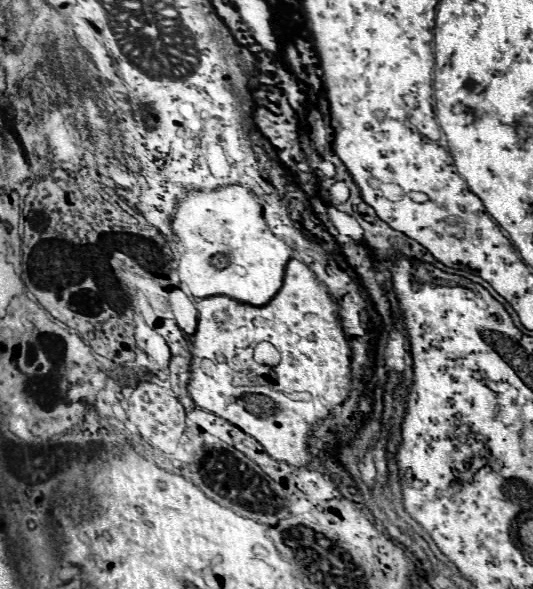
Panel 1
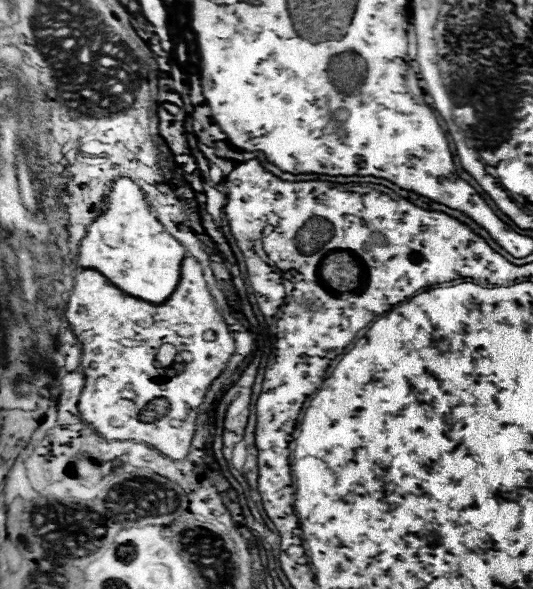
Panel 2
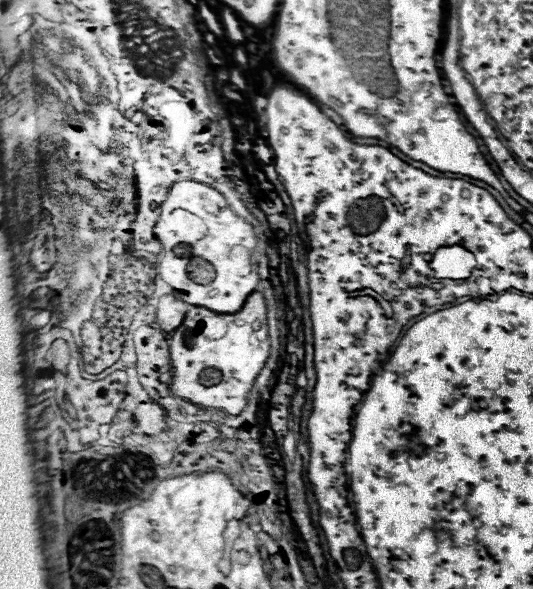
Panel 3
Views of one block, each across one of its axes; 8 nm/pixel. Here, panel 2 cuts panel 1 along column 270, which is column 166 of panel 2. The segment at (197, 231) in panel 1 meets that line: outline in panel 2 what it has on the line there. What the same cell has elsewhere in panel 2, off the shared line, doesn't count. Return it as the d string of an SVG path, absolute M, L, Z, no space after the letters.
M118 178L110 184L106 208L86 228L86 236L80 240L76 262L80 268L100 272L122 292L160 304L174 292L180 280L180 264L184 258L186 248L164 232L162 224L154 218L144 202L140 188L130 178Z

